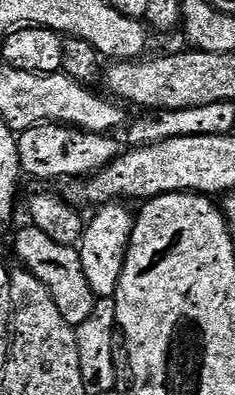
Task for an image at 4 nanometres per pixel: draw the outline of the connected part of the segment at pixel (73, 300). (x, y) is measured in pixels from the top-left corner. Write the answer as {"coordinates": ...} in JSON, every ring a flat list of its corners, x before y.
{"coordinates":[[32,225,26,227,26,231,21,231,17,235,17,259,21,262,18,264,35,277,39,277,39,281,51,293,55,305,59,305,63,321,67,321,67,325,76,329,90,317,98,300,91,287,87,285,81,252,77,247,59,245,59,241,51,241,51,237,47,237,47,233,43,233,38,227]]}

